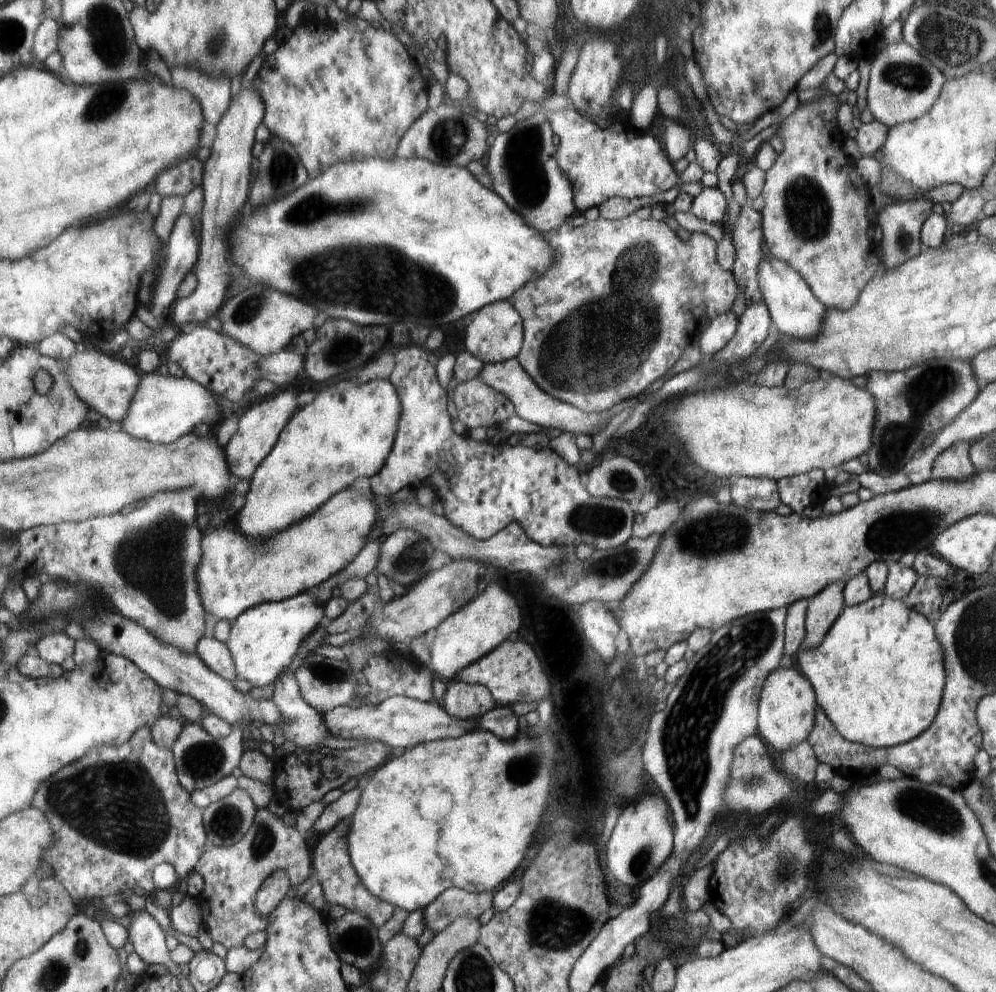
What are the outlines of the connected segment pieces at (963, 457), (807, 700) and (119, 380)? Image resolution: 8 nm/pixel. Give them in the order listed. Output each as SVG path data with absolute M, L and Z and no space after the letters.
M954 442L950 448L946 448L932 466L931 479L960 482L970 478L976 472L970 461L970 448L969 442Z
M794 665L791 668L779 668L771 673L761 692L758 710L758 727L761 738L773 753L782 754L792 746L808 740L817 718L817 698L813 684Z
M92 346L84 352L76 352L76 356L68 360L68 366L74 390L90 408L110 419L113 425L121 425L124 418L128 418L134 398L142 385L142 378L136 368L132 370L132 366L126 366L126 362L118 360L118 355L110 360L108 352Z

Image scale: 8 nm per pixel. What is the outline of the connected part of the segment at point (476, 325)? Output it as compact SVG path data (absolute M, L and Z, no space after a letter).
M506 301L492 302L478 310L478 314L466 328L464 344L469 354L478 358L483 364L502 363L510 358L517 358L524 345L524 320L513 304Z

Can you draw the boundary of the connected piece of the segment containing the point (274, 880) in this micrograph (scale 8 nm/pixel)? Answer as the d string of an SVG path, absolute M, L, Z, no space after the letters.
M280 870L266 879L256 897L256 908L262 918L267 918L281 905L289 894L289 875Z

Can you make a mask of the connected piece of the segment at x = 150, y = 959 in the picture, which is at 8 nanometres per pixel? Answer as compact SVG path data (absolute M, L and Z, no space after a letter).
M146 910L132 911L132 926L128 930L135 952L147 965L174 964L173 952L168 948L167 933L160 922Z

